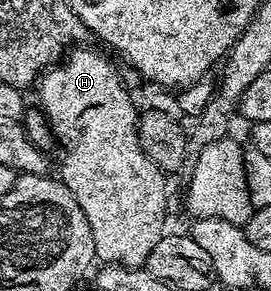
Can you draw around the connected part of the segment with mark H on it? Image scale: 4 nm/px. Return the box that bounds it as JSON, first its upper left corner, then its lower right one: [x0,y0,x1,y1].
[38,46,168,268]

